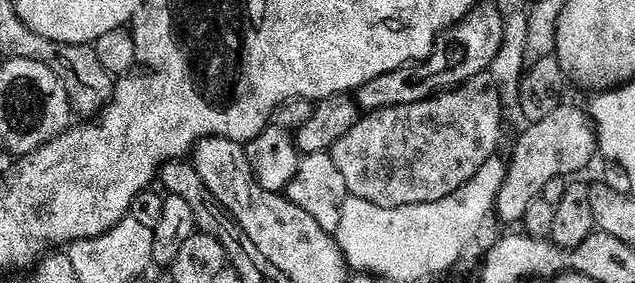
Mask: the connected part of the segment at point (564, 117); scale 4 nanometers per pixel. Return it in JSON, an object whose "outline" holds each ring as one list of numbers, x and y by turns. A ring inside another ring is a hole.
{"outline":[[560,108,548,116,544,122,527,124,522,138,514,145,514,154,509,154,504,187,496,206,496,217,506,225,514,225,526,217,526,212,534,205,534,200,553,183,557,177,569,178,578,175,581,169,590,165,590,160,598,153,598,135,593,121,585,112,566,114]]}

